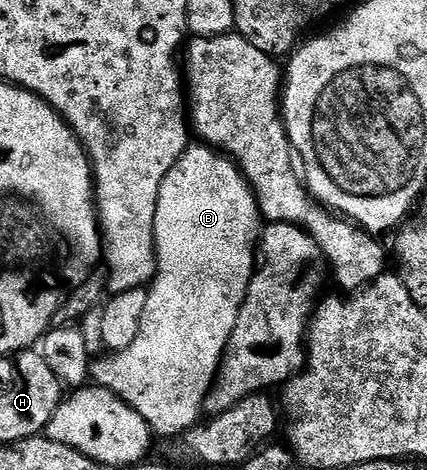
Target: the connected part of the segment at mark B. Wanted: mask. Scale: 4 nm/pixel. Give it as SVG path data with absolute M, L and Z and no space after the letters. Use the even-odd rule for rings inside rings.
M191 145L185 150L184 155L177 160L177 165L167 173L167 178L163 179L163 186L160 187L159 203L155 207L157 273L154 275L145 295L146 306L143 307L143 319L139 323L139 333L135 335L135 340L132 341L131 347L127 347L117 353L104 354L90 364L90 378L92 382L98 388L111 391L123 403L127 403L132 409L138 411L139 415L143 415L143 419L148 423L150 430L158 438L177 436L177 438L180 438L183 431L192 429L194 425L202 420L205 397L209 394L209 390L213 388L213 381L217 378L218 369L221 368L221 361L225 358L225 348L231 339L231 331L235 331L241 304L245 301L249 284L255 272L259 256L259 242L263 232L263 218L257 203L257 196L253 193L249 182L241 174L241 170L237 168L236 164L228 156L217 155L217 158L213 161L214 150L203 145L198 146ZM197 157L201 160L202 167L195 168L193 177L189 177L189 165L195 164ZM212 165L217 168L217 173L220 177L209 177L208 169Z

